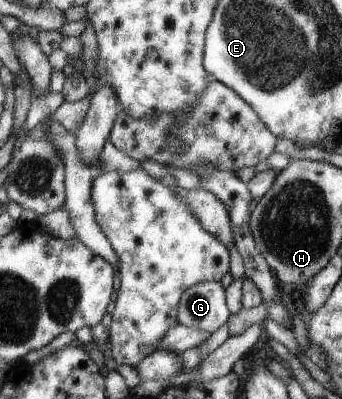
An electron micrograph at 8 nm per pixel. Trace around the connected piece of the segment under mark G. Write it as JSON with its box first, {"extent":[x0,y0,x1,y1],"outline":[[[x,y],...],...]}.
{"extent":[177,281,229,333],"outline":[[[218,281],[196,283],[180,295],[177,321],[182,326],[211,333],[226,323],[229,314],[224,288]]]}

